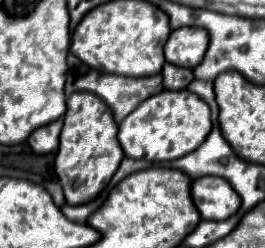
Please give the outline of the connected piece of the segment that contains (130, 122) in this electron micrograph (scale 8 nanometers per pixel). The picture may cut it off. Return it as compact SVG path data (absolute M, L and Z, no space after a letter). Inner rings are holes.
M164 90L144 100L118 126L118 140L128 158L166 162L194 152L210 134L210 108L190 90Z

